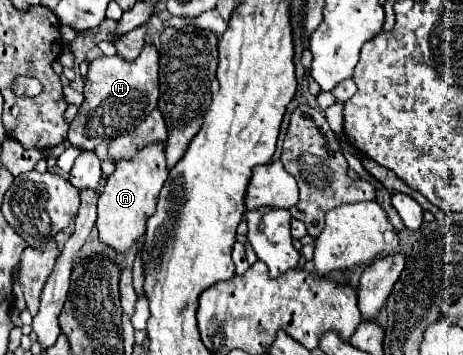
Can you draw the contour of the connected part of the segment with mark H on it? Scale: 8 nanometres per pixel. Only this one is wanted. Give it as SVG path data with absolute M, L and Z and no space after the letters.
M144 44L140 56L134 58L134 60L124 60L118 54L110 56L110 58L102 56L102 58L94 60L90 64L88 78L84 82L84 96L86 96L86 100L80 106L74 120L70 122L70 130L68 130L68 142L72 146L82 148L82 150L94 150L100 142L114 140L116 136L122 136L122 134L134 130L156 108L156 102L158 102L158 96L160 96L160 92L158 92L158 50L156 50L156 46L154 44Z

